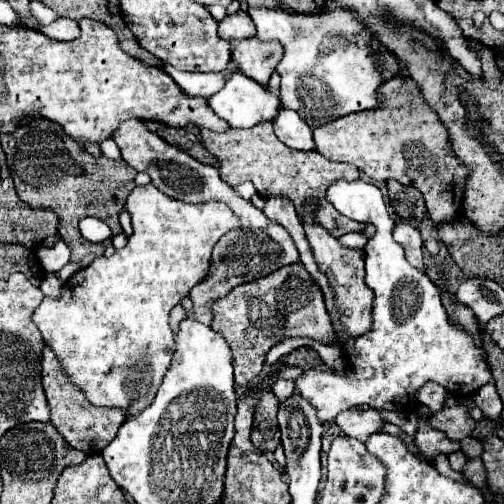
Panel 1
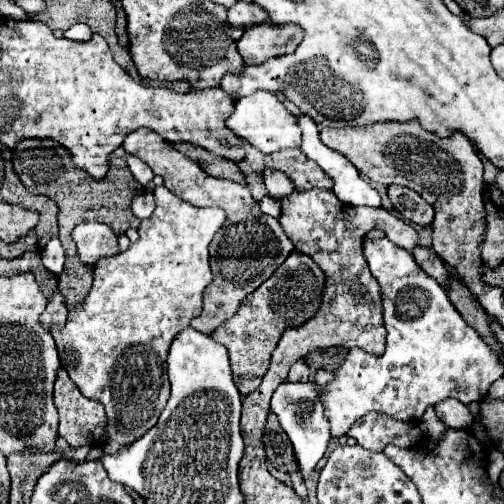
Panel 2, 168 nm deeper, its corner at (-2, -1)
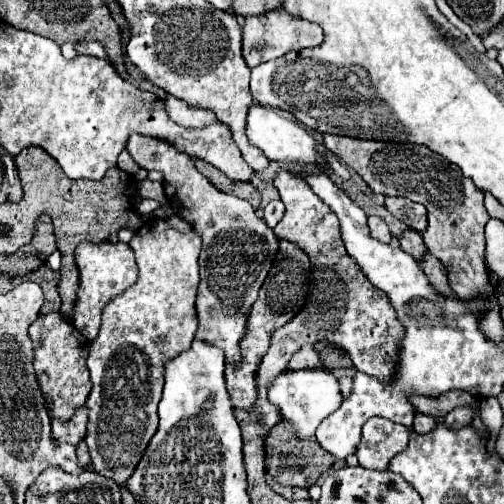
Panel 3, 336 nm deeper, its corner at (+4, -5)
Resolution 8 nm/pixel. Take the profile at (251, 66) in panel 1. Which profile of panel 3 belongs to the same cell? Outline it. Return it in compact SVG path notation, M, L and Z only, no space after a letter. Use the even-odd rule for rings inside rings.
M274 9L264 15L256 15L256 17L246 17L246 21L242 25L242 53L244 53L244 61L248 63L248 67L256 67L264 61L282 57L288 51L316 47L322 43L322 39L324 39L324 35L322 35L320 25L294 17L284 9Z

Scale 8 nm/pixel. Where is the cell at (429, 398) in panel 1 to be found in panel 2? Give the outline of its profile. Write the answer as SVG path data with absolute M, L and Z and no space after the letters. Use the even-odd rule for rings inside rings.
M442 399L442 403L436 403L434 407L440 421L450 429L466 429L474 423L468 407L456 399Z

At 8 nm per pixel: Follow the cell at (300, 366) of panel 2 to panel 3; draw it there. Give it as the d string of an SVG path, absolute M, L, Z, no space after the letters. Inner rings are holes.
M306 345L306 347L298 349L292 355L292 359L288 363L288 369L292 369L292 371L296 371L296 369L308 369L308 367L312 369L312 367L318 367L318 365L320 365L320 355L316 353L316 349L312 345Z

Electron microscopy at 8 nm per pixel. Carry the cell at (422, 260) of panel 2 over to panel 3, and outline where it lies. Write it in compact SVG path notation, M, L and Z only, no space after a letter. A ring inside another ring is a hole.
M406 229L398 235L398 241L400 241L400 247L402 251L406 251L408 255L412 255L414 259L422 259L422 255L426 253L426 247L424 247L424 241L422 241L422 235L414 229Z

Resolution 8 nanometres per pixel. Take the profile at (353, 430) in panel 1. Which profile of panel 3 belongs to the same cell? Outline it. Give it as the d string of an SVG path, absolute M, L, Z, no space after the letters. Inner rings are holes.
M372 417L362 427L358 461L366 469L388 469L388 461L408 445L408 429L382 417Z

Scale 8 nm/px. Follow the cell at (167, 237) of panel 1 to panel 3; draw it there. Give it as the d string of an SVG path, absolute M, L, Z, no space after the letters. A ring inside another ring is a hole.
M148 219L132 237L130 247L136 253L136 263L140 277L134 287L126 289L122 295L114 297L102 315L100 335L90 343L88 371L92 377L92 393L86 401L88 407L88 433L86 445L90 453L90 465L96 473L114 479L120 487L134 473L142 451L146 451L150 439L158 431L158 403L162 399L164 387L164 365L168 359L178 357L186 351L196 333L196 287L198 287L198 255L200 255L200 235L196 231L180 233L172 229L166 219Z

